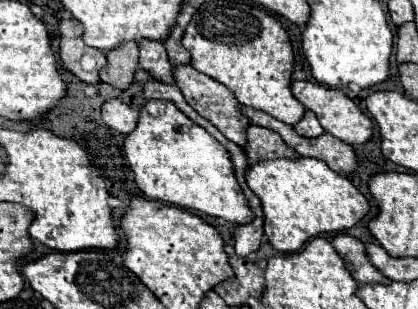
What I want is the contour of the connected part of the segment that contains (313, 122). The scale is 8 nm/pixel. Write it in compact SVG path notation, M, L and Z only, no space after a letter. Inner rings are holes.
M306 110L306 112L304 112L304 118L302 118L298 124L294 124L294 130L296 130L300 136L308 136L308 138L316 138L316 136L324 134L318 118L316 118L310 110Z

